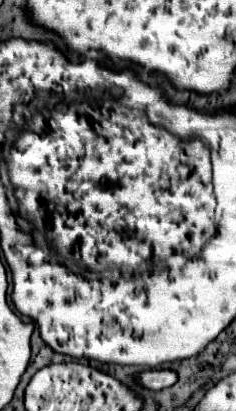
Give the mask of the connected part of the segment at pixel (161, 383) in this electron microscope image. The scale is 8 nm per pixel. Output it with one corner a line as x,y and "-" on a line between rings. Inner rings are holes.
155,368
155,370
145,370
141,374
135,376
135,382
141,386
141,388
147,388
147,390
163,390
163,388
169,388
177,382
177,374
173,370
165,370
165,368

